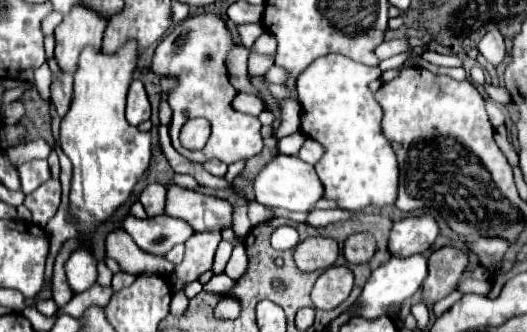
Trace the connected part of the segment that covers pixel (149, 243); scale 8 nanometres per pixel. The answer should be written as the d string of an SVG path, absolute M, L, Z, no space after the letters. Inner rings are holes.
M127 215L123 221L123 229L143 251L161 257L171 247L175 247L177 243L185 243L195 233L187 221L171 215L159 215L151 219L137 219L133 215Z

